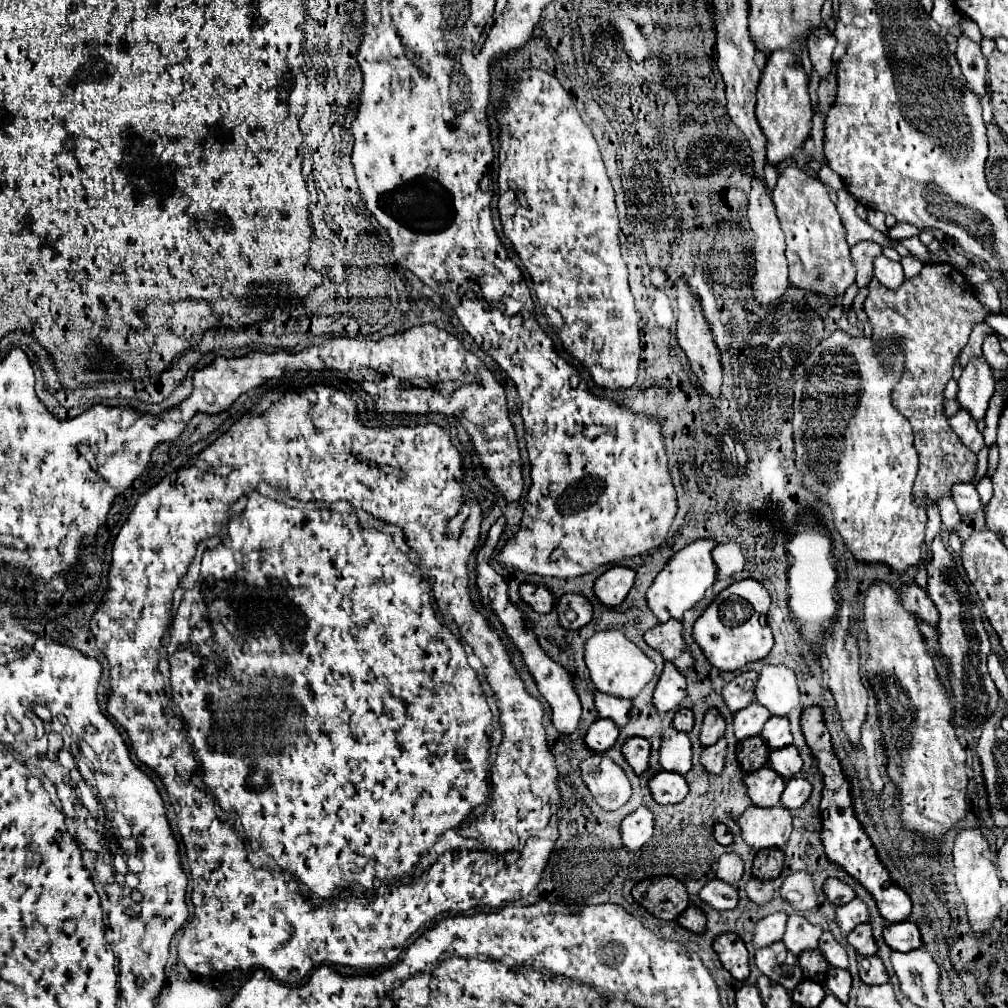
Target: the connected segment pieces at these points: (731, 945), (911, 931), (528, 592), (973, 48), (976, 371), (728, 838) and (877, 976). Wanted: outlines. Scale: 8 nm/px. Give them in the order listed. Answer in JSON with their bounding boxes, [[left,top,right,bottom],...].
[[712,933,750,981],[882,921,922,951],[520,583,554,613],[956,35,986,99],[956,357,994,421],[714,823,732,845],[858,955,888,985]]

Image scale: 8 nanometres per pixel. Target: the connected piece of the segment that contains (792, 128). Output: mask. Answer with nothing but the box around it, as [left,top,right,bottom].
[756,51,814,165]

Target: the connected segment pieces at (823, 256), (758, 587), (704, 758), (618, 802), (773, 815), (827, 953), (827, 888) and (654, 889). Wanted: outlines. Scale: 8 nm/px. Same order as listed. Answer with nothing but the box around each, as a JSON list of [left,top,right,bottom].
[[772,167,854,299],[692,579,774,671],[700,737,726,775],[580,753,632,811],[740,805,792,849],[818,931,848,969],[822,879,856,907],[632,875,688,921]]

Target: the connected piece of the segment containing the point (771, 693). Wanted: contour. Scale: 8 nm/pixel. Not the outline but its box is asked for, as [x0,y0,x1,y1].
[754,665,800,717]

